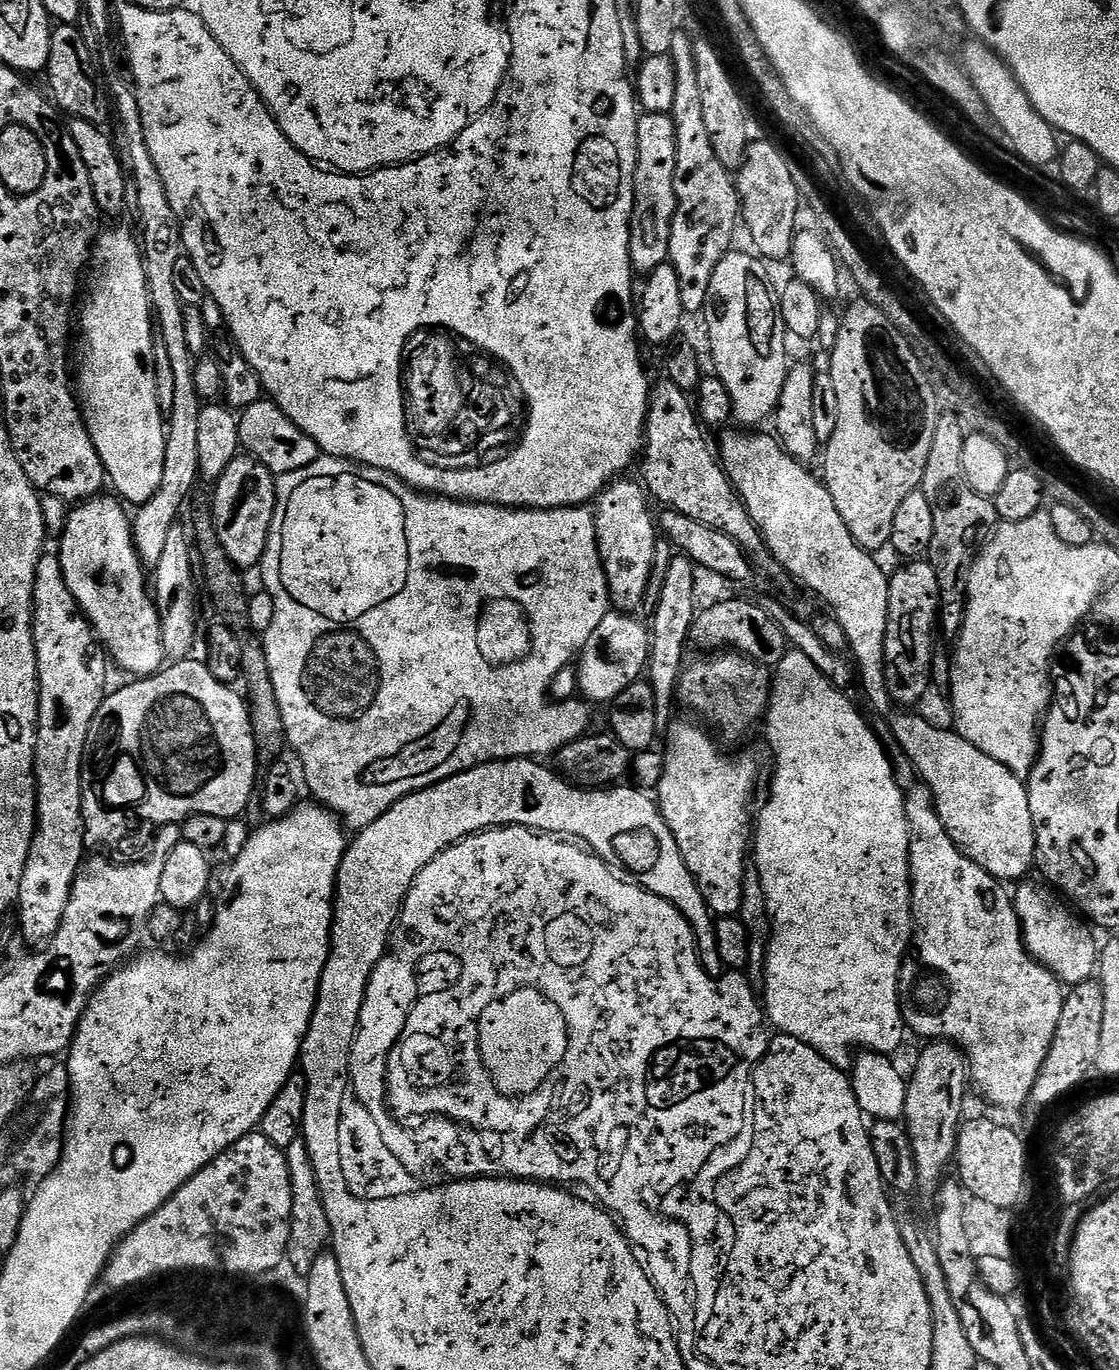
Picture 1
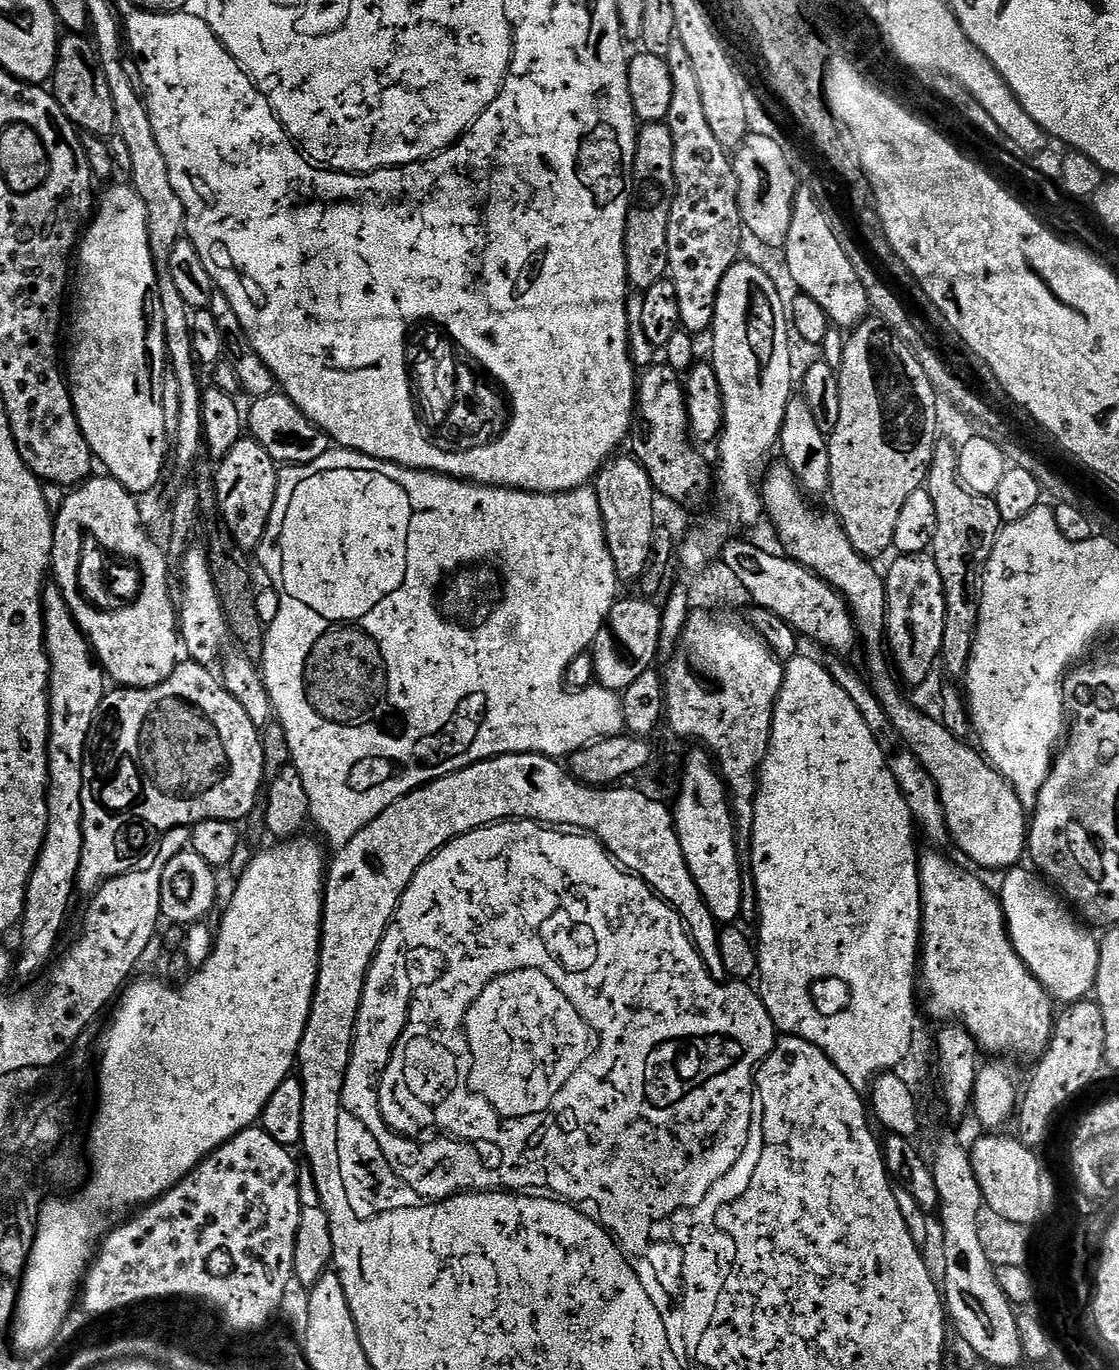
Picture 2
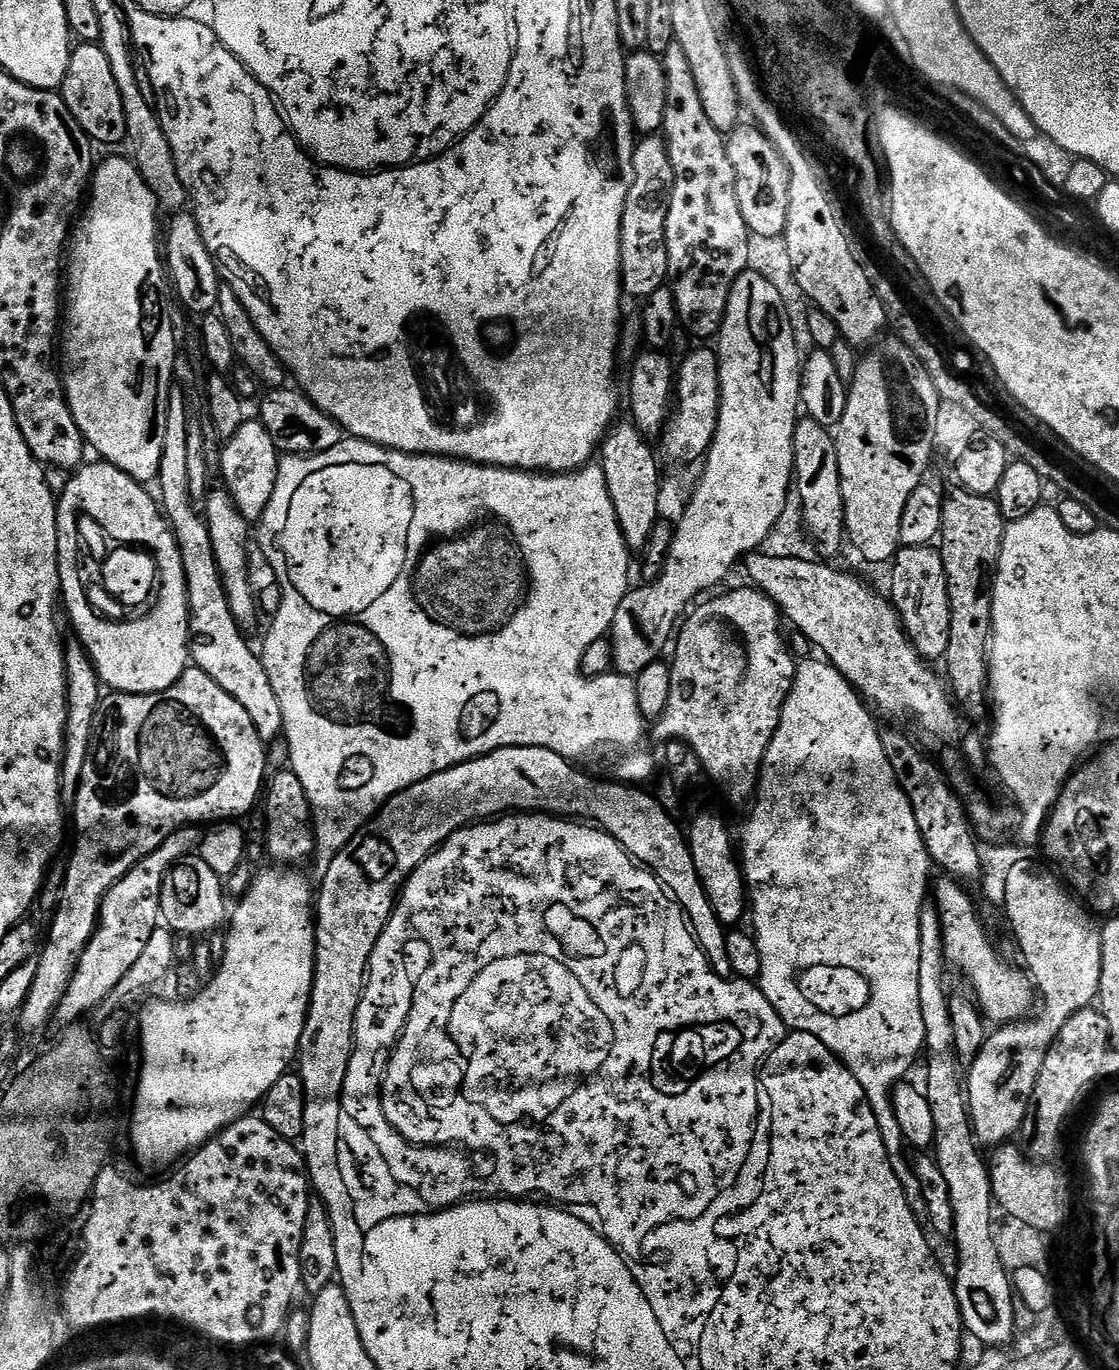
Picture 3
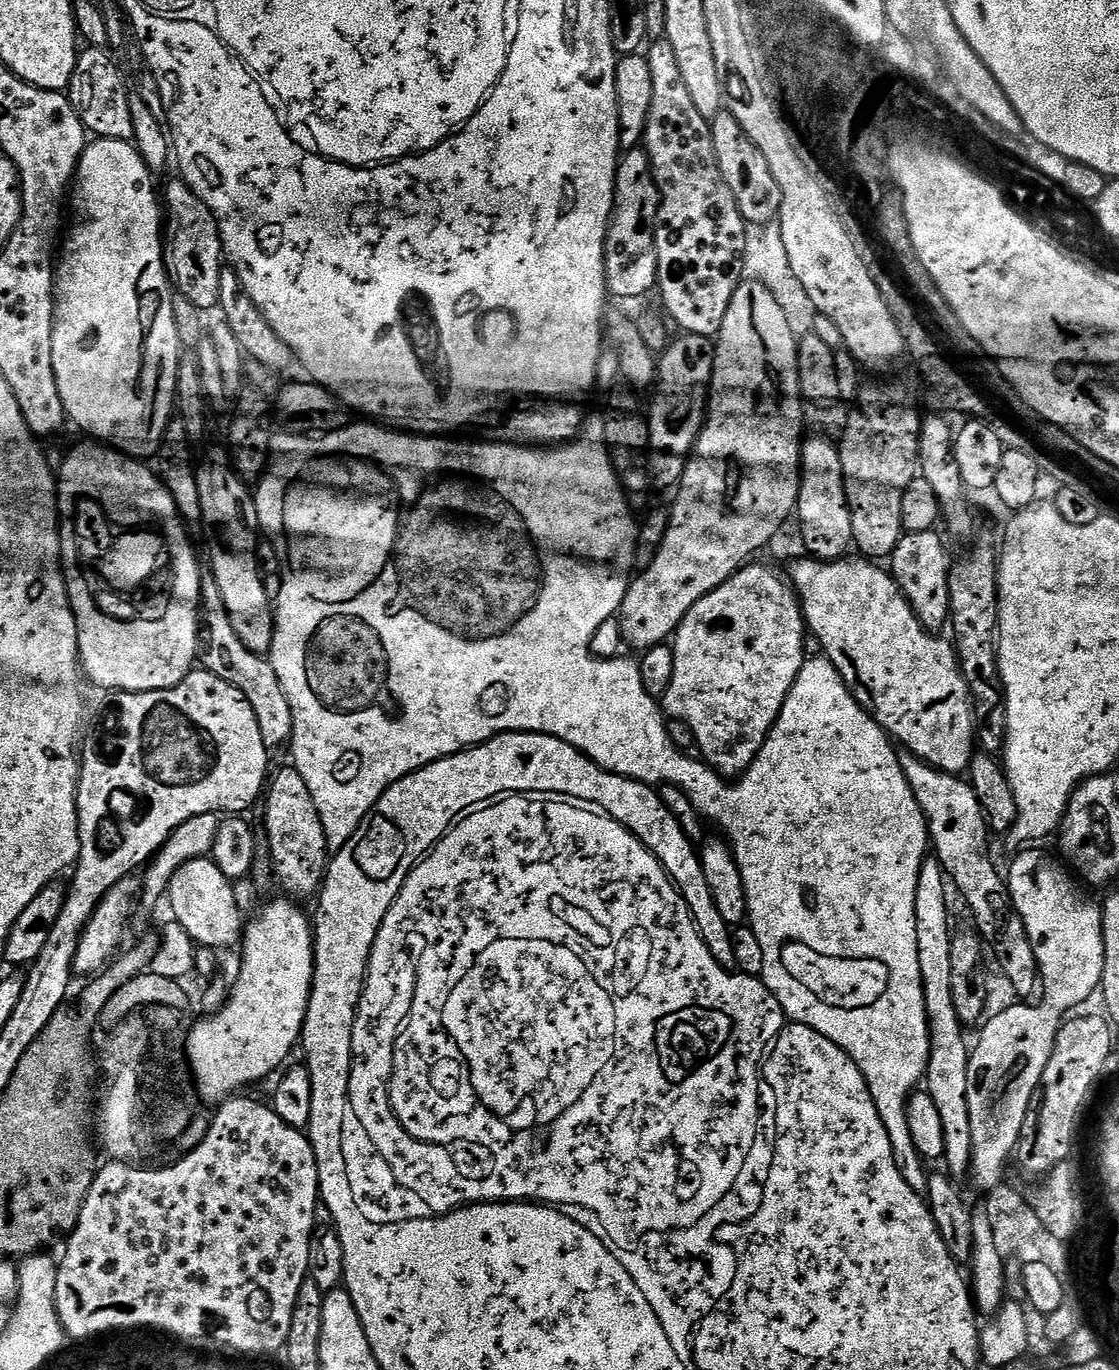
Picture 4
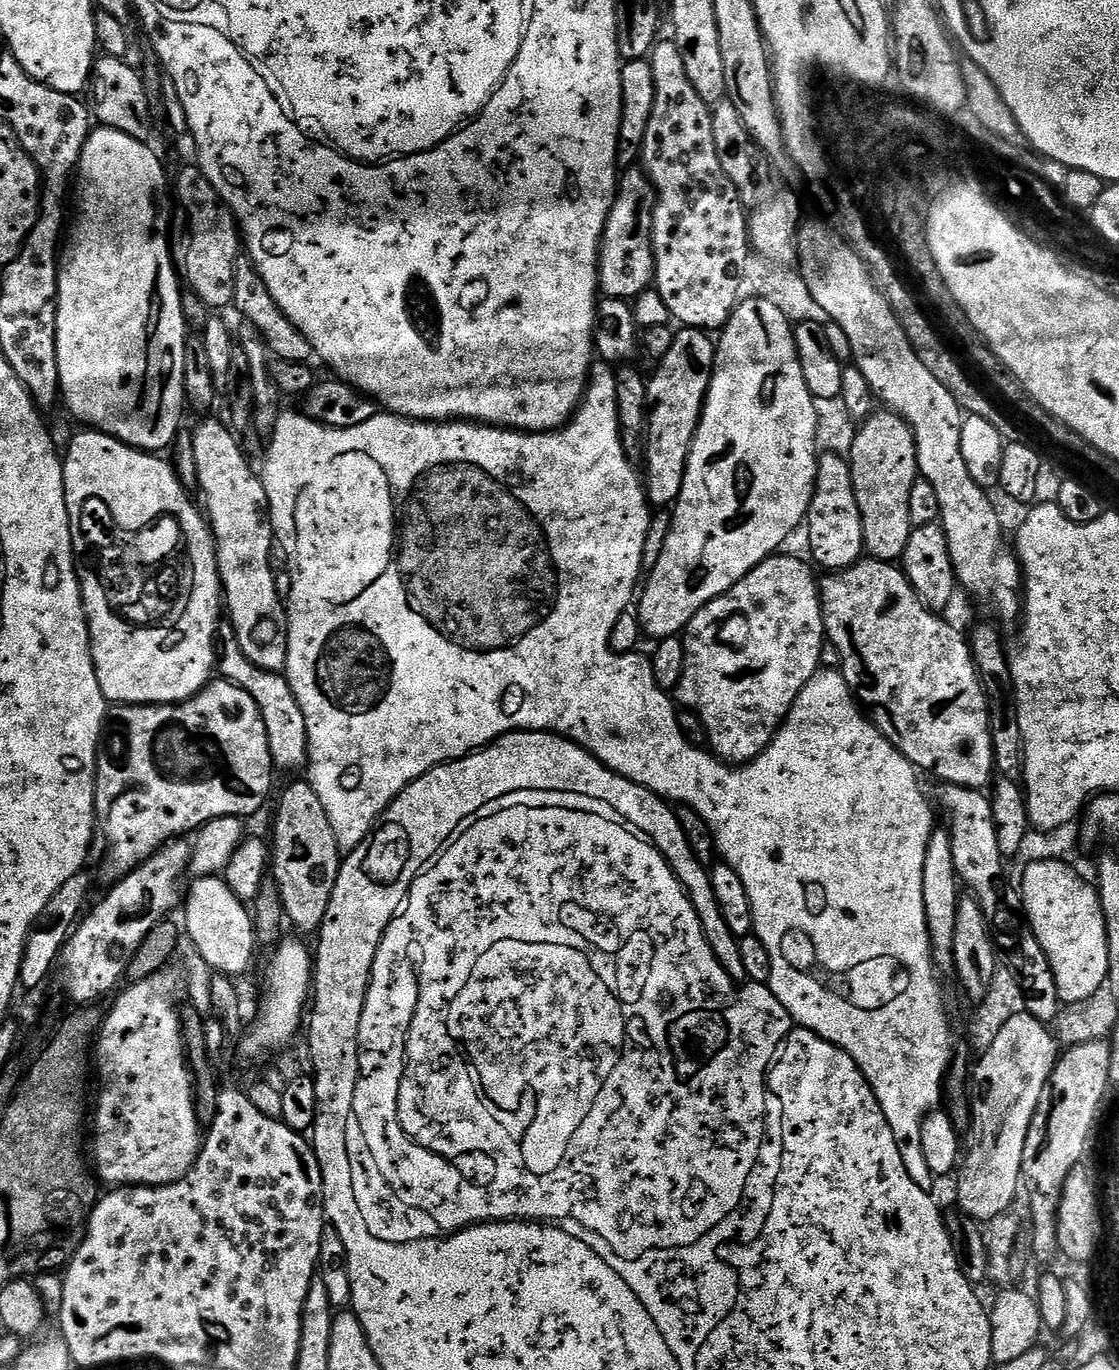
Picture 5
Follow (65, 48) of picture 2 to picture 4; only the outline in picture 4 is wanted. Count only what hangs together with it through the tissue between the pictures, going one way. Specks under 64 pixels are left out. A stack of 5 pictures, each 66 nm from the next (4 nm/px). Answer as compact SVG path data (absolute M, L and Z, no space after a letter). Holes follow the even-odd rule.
M85 47L76 57L76 73L72 75L66 95L85 129L93 137L131 141L135 134L134 119L131 117L133 97L128 94L128 84L120 74L119 66L108 54L103 48Z

